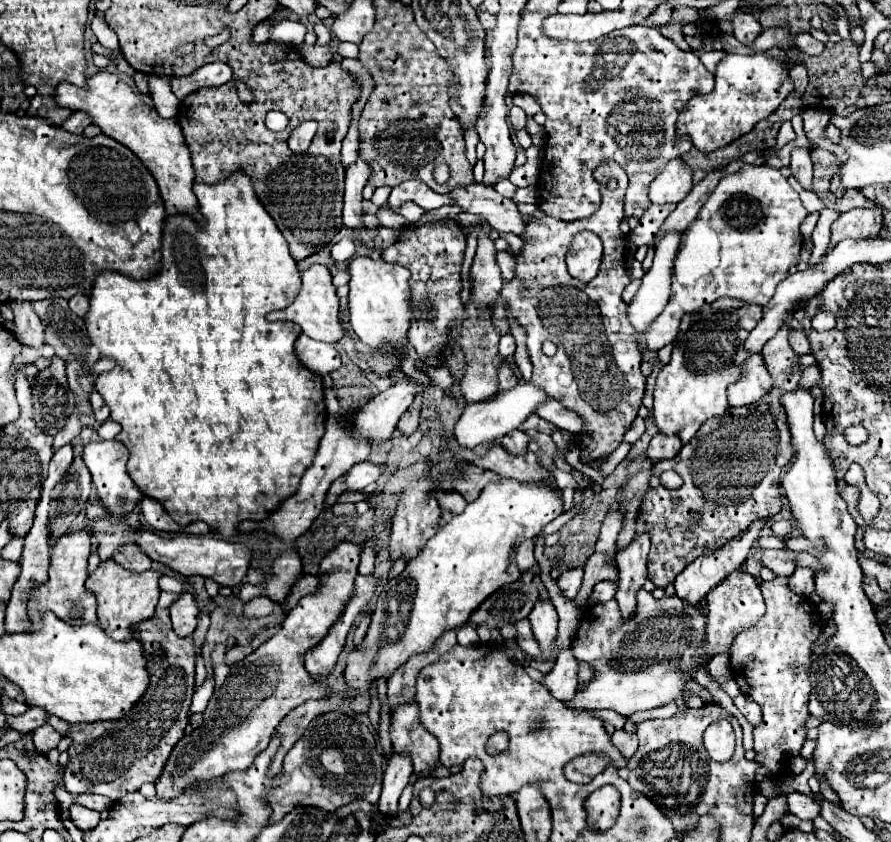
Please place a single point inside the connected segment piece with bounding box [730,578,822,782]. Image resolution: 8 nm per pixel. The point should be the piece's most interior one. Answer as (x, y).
(769, 662)

